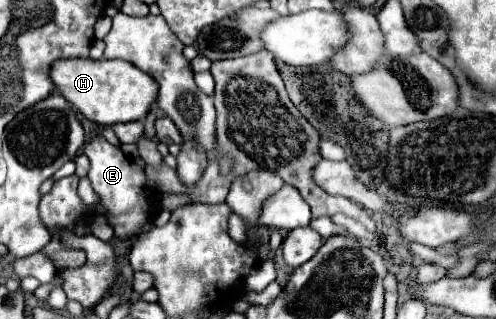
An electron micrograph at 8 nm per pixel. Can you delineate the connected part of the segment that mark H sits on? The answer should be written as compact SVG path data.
M60 60L52 66L52 82L78 112L102 126L144 120L158 98L156 80L124 60Z

